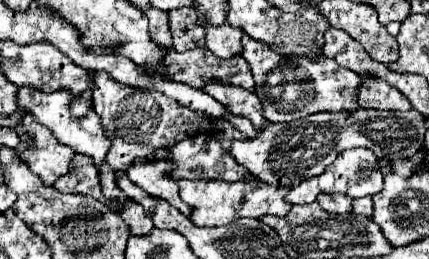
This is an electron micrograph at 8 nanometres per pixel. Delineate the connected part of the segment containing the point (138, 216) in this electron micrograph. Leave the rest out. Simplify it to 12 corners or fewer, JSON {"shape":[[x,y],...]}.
{"shape":[[93,74],[93,108],[111,150],[103,194],[131,234],[153,222],[119,194],[115,172],[155,148],[211,132],[213,120],[155,90]]}

